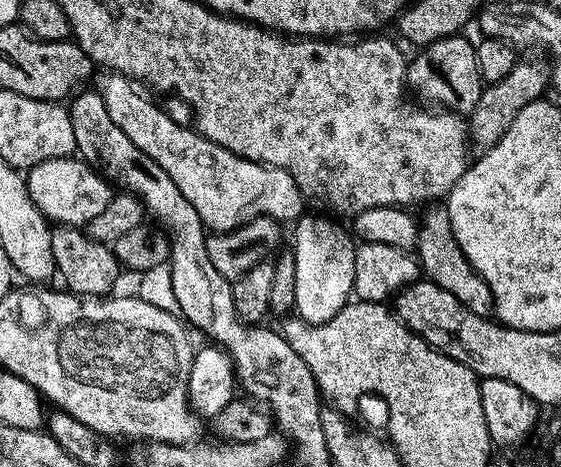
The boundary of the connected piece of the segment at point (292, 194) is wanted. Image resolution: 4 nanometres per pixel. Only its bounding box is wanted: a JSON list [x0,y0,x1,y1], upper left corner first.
[102,74,305,229]

